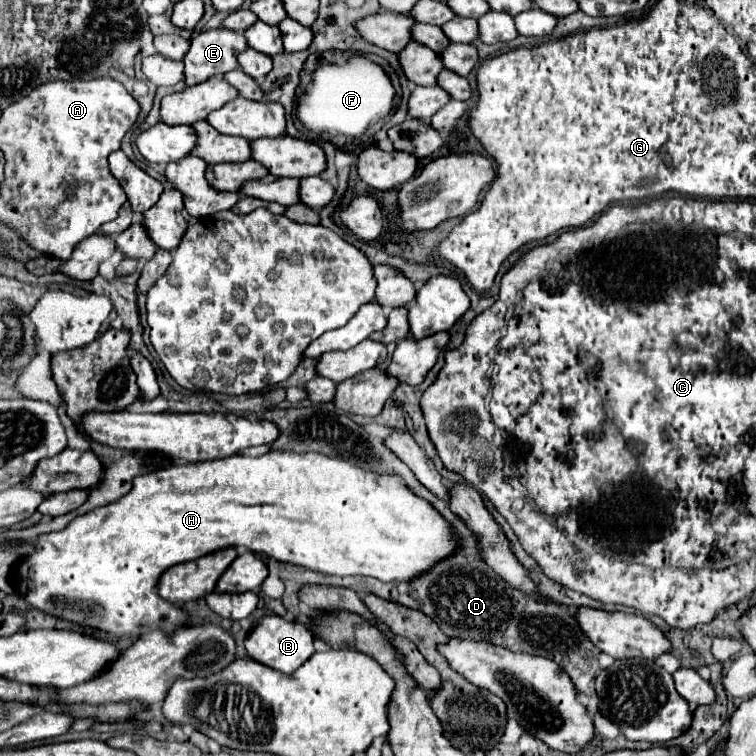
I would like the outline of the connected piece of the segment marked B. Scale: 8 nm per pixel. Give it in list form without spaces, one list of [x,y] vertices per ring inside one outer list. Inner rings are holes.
[[[267,614],[257,620],[253,634],[249,632],[249,636],[245,638],[245,648],[253,660],[267,664],[283,674],[295,672],[295,668],[299,668],[315,652],[313,634],[307,630],[305,624],[301,624],[299,620],[287,620],[287,618],[275,616],[275,614]]]

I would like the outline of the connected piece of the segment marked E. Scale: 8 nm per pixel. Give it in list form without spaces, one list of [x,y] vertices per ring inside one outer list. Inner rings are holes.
[[[213,28],[195,34],[191,38],[189,52],[183,58],[187,86],[195,86],[211,76],[237,70],[237,56],[247,48],[245,36],[229,28]]]

